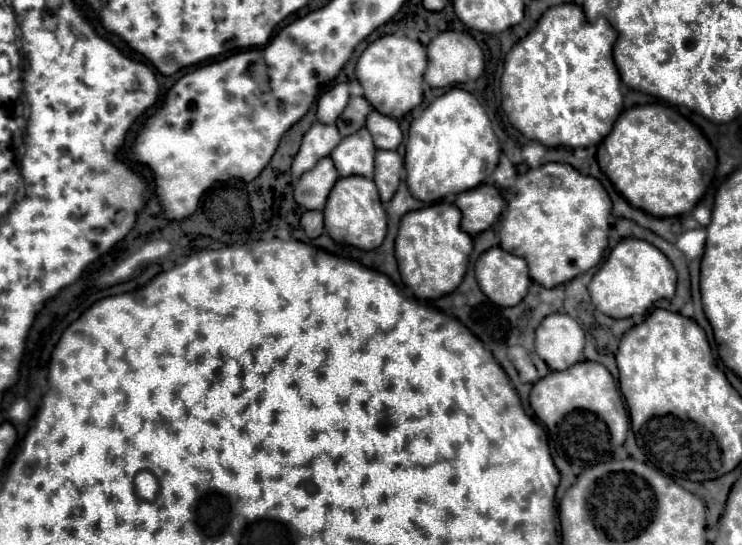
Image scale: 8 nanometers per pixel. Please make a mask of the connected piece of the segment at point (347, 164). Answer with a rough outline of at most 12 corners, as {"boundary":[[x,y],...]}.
{"boundary":[[365,127],[331,151],[341,177],[373,177],[375,145]]}

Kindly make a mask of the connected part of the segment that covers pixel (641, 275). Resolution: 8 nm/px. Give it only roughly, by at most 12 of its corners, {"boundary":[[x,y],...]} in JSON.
{"boundary":[[623,239],[587,289],[603,315],[645,315],[675,295],[657,247]]}

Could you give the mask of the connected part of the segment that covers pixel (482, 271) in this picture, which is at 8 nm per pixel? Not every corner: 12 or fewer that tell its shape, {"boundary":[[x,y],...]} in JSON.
{"boundary":[[501,247],[479,257],[481,291],[517,305],[531,283],[525,259]]}

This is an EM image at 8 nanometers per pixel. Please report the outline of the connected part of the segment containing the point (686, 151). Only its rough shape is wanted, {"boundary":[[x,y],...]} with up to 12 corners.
{"boundary":[[659,103],[623,111],[600,168],[653,217],[693,211],[717,167]]}

